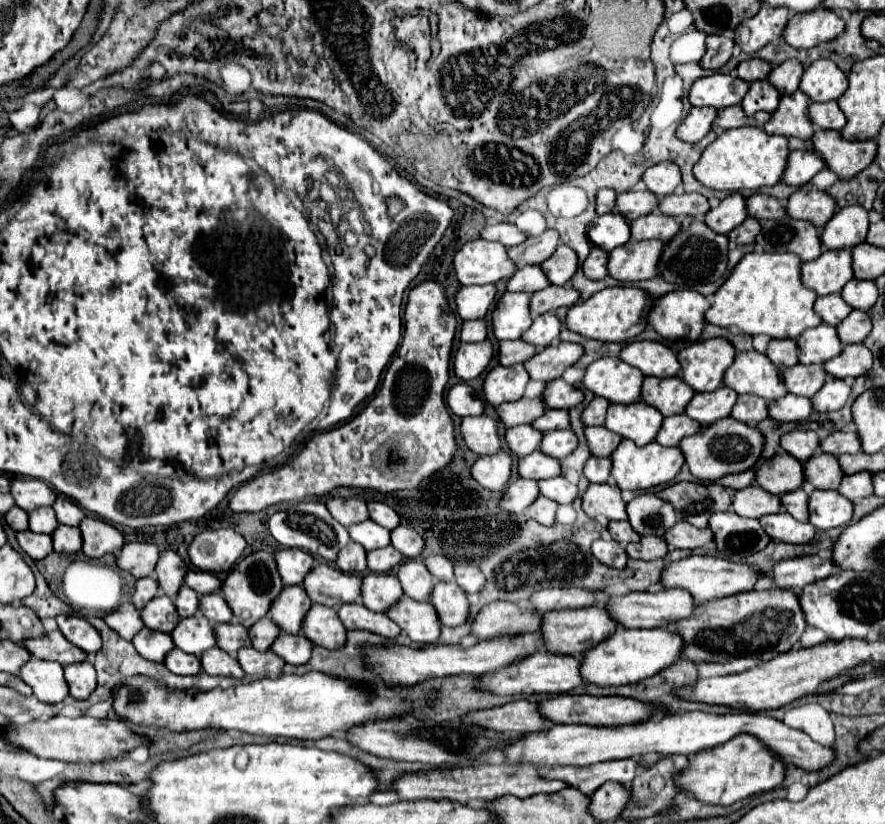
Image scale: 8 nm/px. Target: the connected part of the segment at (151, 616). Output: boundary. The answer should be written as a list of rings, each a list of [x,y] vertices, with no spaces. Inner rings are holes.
[[[157,596],[153,598],[143,610],[141,610],[141,620],[147,628],[157,630],[157,632],[171,632],[179,618],[177,618],[177,610],[173,608],[173,602],[167,596]]]

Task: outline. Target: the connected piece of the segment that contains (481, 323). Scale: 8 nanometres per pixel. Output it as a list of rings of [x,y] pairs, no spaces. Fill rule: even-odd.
[[[469,320],[461,326],[461,342],[481,342],[487,336],[485,320]]]

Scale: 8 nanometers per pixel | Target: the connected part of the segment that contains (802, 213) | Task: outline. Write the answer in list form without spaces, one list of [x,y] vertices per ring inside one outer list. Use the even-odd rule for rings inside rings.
[[[805,184],[791,194],[785,210],[793,220],[807,220],[813,226],[823,228],[823,224],[827,224],[827,220],[835,214],[835,204],[829,200],[827,192],[817,190],[813,184]]]

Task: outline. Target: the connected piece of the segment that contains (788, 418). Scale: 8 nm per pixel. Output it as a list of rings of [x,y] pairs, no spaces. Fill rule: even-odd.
[[[793,394],[767,402],[767,414],[775,422],[801,422],[807,420],[811,412],[813,412],[811,400]]]

